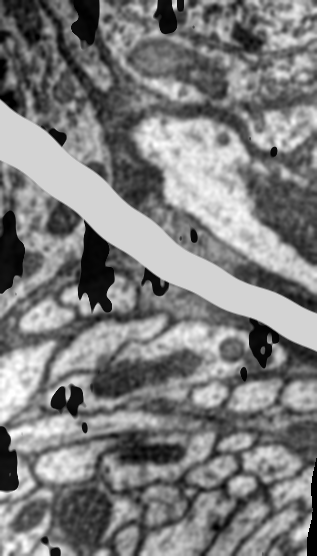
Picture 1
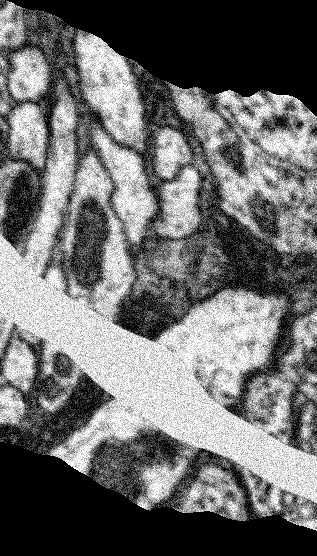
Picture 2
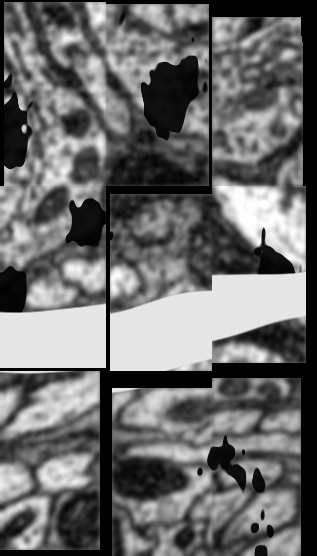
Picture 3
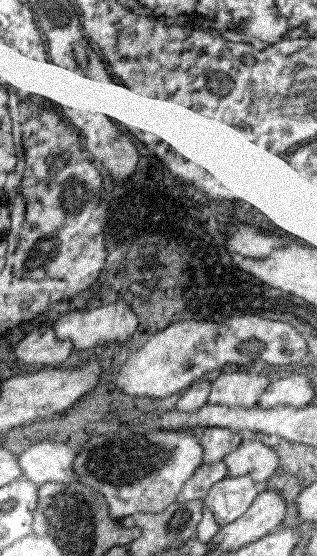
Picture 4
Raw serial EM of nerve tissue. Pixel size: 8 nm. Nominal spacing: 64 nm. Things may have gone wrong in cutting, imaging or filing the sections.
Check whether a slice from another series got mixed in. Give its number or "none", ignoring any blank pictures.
none

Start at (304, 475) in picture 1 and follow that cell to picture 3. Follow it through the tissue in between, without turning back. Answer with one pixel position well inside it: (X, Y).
(275, 507)

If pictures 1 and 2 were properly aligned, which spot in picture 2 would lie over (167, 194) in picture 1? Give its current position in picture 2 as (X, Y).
(232, 274)

